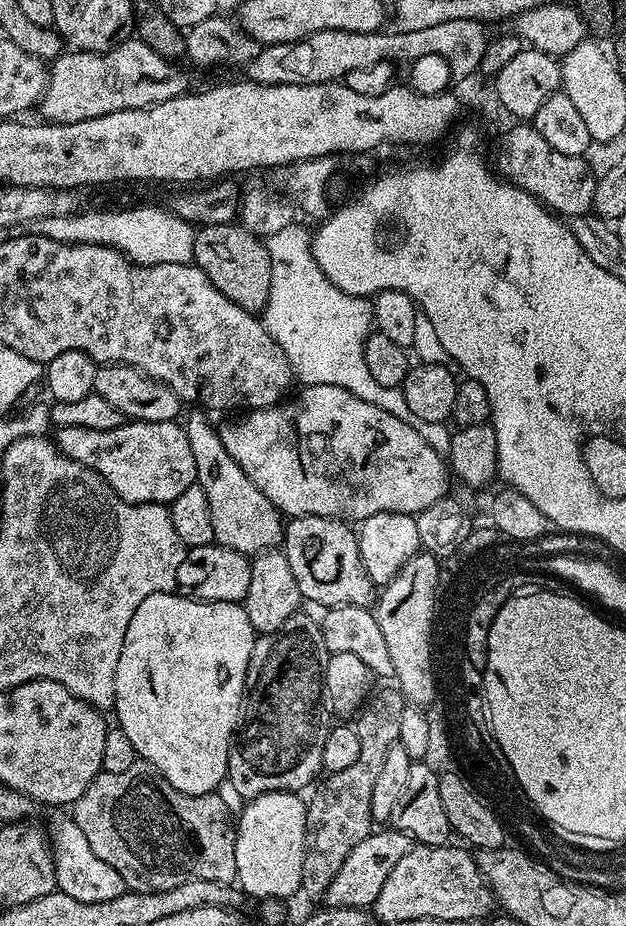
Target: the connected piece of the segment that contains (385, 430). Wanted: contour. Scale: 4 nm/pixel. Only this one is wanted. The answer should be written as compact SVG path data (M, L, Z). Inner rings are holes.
M321 382L301 387L299 390L301 392L296 397L293 395L285 404L279 403L270 408L249 411L247 414L241 415L244 416L241 420L232 420L229 424L224 425L221 423L218 428L226 454L230 454L230 458L234 458L234 462L238 462L238 466L242 466L246 478L250 478L250 482L254 482L254 486L258 486L258 490L262 490L262 494L266 494L266 498L270 498L270 502L274 502L274 506L280 509L285 517L328 516L331 520L359 522L379 512L415 514L426 510L426 506L445 499L449 495L450 468L445 457L434 451L422 438L422 434L418 434L418 430L414 430L411 424L394 418L394 414L384 412L370 402L362 402L362 398L350 394L350 390L342 390L342 386L330 386L326 382Z

